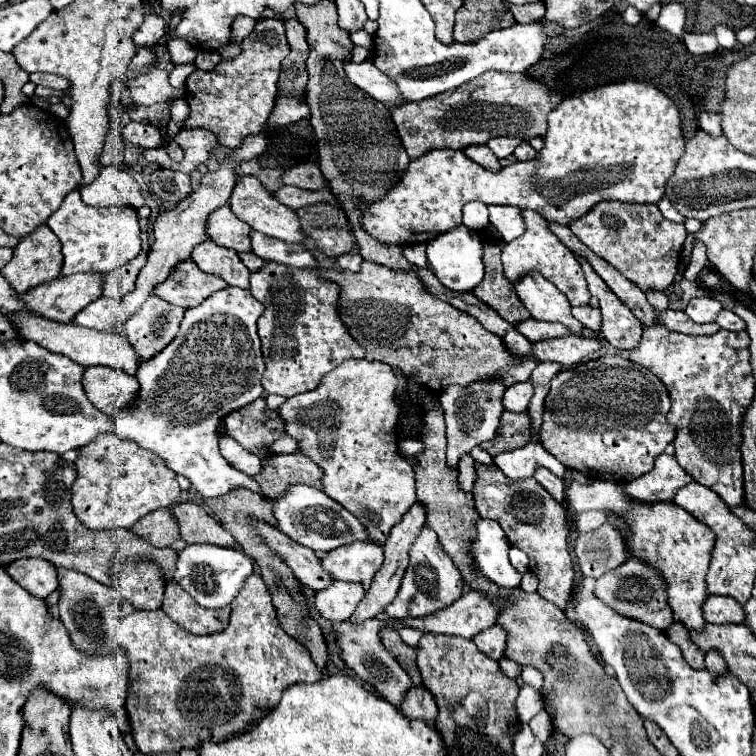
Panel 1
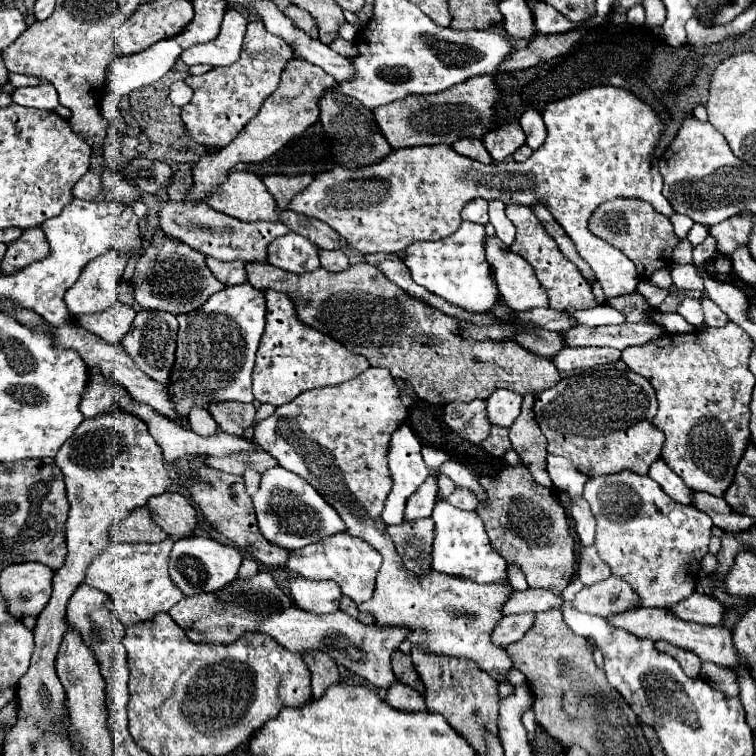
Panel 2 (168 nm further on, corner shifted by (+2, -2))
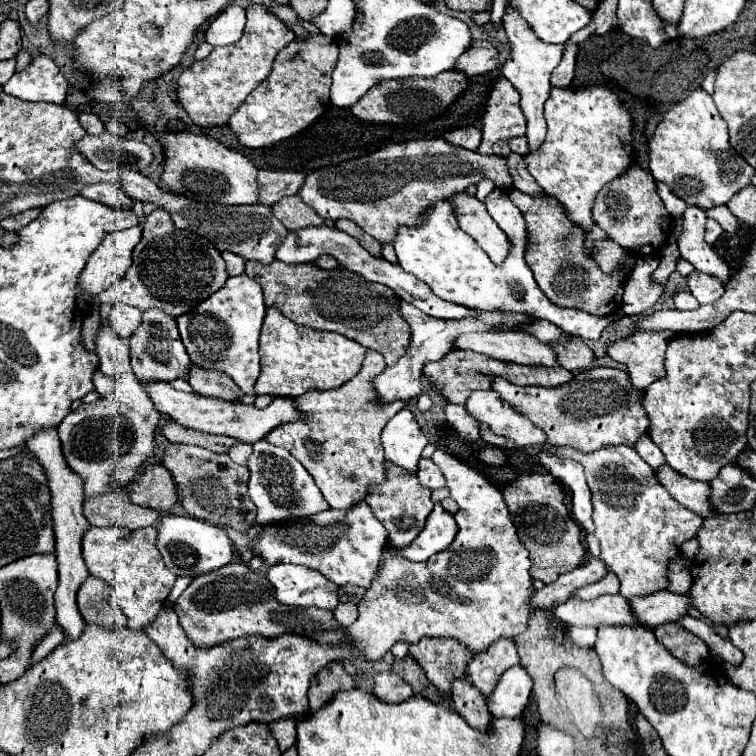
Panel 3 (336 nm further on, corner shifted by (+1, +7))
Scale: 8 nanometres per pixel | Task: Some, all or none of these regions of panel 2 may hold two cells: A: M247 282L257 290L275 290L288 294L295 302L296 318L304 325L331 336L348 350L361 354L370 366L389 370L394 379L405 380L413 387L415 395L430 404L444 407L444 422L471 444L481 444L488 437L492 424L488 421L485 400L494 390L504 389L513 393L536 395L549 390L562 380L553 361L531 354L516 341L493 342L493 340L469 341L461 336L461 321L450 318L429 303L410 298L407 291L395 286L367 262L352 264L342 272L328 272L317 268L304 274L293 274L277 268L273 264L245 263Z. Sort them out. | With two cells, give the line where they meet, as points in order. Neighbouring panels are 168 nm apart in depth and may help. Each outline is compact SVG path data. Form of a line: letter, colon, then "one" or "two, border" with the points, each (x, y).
A: two, border (484, 401), (478, 398), (467, 403), (450, 401), (442, 406)

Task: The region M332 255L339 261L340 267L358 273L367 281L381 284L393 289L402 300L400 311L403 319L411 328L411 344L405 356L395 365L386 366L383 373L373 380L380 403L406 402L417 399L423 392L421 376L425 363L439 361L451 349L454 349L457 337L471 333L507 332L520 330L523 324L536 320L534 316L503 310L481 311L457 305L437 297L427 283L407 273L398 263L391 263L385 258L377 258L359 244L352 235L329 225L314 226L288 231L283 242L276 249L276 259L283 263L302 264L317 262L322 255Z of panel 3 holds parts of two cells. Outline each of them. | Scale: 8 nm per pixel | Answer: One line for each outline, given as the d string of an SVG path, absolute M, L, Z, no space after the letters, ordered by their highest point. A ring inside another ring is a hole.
M329 225L314 226L310 228L298 229L298 231L288 231L287 236L283 238L283 242L276 249L276 259L283 263L302 264L317 262L322 255L332 255L339 261L340 267L349 269L352 273L358 273L367 281L374 281L374 283L381 284L387 288L393 289L397 297L402 301L414 305L423 313L436 317L437 319L456 320L463 317L476 316L476 310L468 309L468 307L457 305L449 301L445 301L437 297L433 293L427 283L417 279L415 275L407 273L398 263L391 263L385 258L377 258L367 249L359 244L359 241L352 235L337 229L336 227L329 227Z
M405 301L400 303L400 311L403 319L410 325L412 340L405 356L401 357L395 365L386 366L383 373L373 380L373 386L375 386L380 403L406 402L408 404L412 399L417 399L423 392L421 376L425 363L439 361L445 357L451 349L454 349L457 337L471 333L516 331L520 330L523 324L536 320L534 316L529 314L503 310L478 310L476 316L456 320L437 319L436 317L430 317L430 315L423 313L423 311Z

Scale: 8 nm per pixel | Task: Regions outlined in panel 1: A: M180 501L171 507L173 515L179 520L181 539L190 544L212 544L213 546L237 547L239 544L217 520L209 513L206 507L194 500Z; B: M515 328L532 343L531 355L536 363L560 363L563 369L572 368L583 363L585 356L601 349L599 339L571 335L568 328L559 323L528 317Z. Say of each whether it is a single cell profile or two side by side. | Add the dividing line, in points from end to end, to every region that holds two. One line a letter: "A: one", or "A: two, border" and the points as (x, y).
A: one
B: two, border (570, 335), (546, 338), (532, 343)

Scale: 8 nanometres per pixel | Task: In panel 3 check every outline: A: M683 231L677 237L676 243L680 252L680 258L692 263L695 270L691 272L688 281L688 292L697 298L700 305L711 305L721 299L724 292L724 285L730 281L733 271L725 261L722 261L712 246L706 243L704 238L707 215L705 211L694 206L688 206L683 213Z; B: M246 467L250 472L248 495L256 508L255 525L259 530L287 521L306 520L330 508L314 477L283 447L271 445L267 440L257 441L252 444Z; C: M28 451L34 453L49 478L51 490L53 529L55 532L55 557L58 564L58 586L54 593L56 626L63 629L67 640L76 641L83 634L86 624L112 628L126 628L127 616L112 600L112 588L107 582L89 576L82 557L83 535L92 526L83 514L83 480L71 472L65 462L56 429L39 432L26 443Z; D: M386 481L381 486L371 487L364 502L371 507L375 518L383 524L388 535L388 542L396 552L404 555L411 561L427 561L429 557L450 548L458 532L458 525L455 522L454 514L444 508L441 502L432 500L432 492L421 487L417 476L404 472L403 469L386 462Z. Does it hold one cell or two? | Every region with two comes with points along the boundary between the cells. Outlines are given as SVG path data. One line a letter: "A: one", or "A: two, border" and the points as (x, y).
A: two, border (695, 270), (713, 276), (723, 286)
B: one
C: two, border (89, 576), (78, 587), (75, 595), (77, 608), (85, 624)
D: two, border (434, 502), (424, 526), (413, 540), (405, 547), (397, 547), (395, 549)

